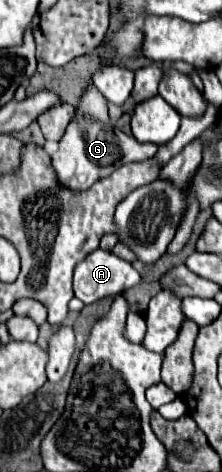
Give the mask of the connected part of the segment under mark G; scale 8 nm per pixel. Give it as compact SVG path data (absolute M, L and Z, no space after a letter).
M87 81L85 91L79 97L79 105L75 109L75 117L67 125L65 135L59 141L59 149L53 153L53 169L59 177L59 181L69 189L89 189L97 179L103 179L111 175L117 167L149 159L159 151L161 145L157 143L137 143L133 137L125 135L121 129L115 127L115 121L109 117L107 111L107 99L93 87L91 81Z

